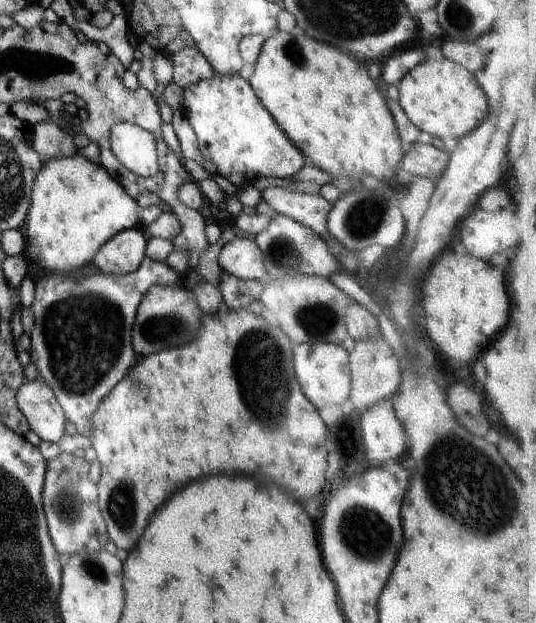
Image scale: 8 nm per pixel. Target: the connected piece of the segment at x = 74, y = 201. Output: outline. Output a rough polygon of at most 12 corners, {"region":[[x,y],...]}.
{"region":[[78,152],[36,174],[30,262],[68,274],[140,224],[138,203]]}

